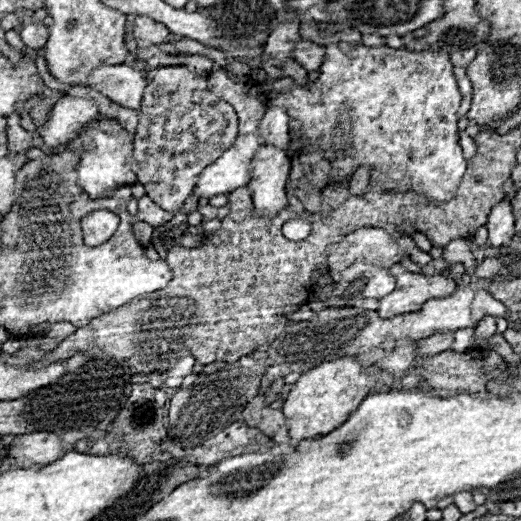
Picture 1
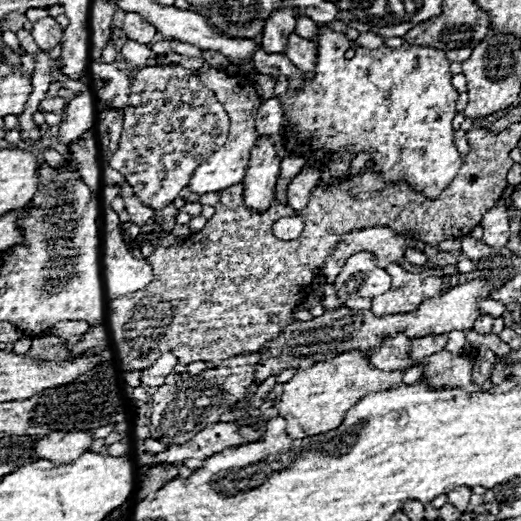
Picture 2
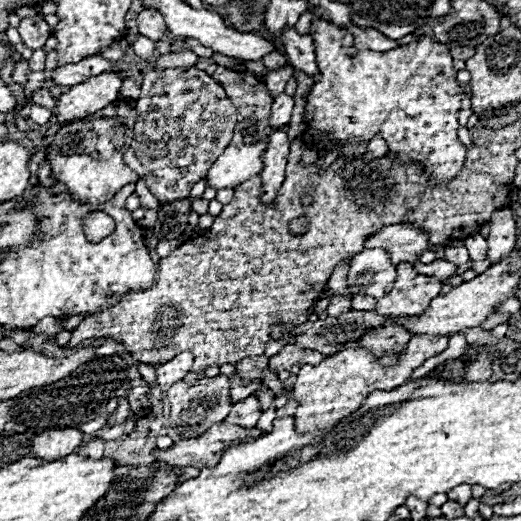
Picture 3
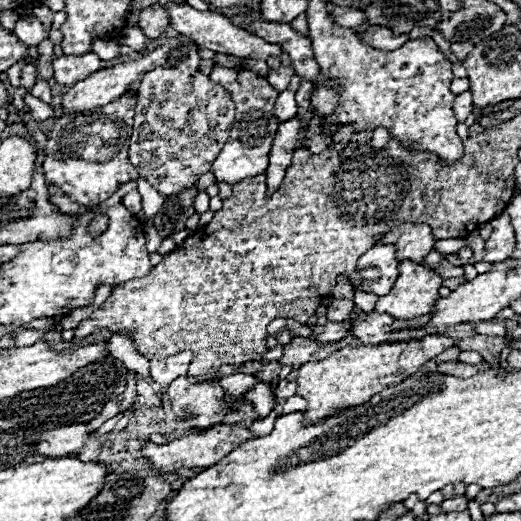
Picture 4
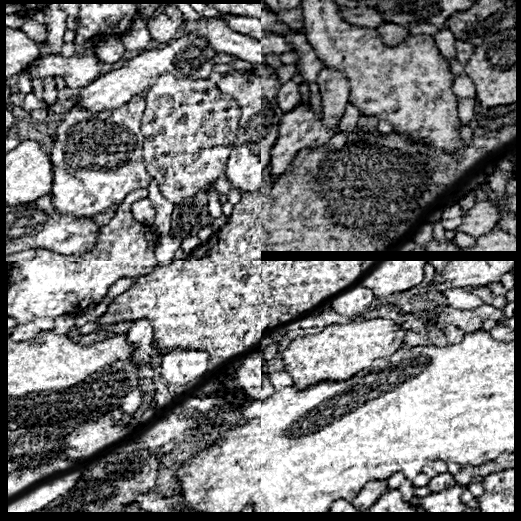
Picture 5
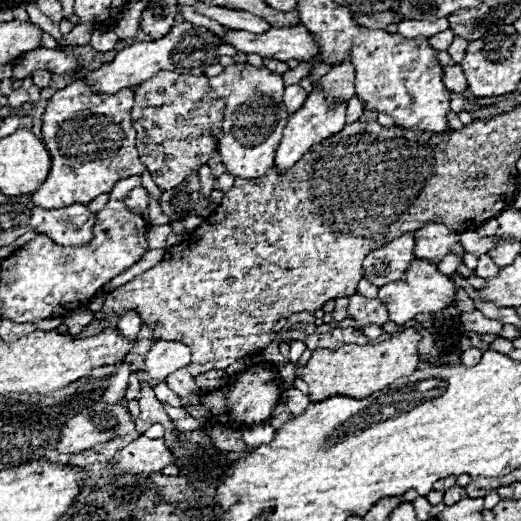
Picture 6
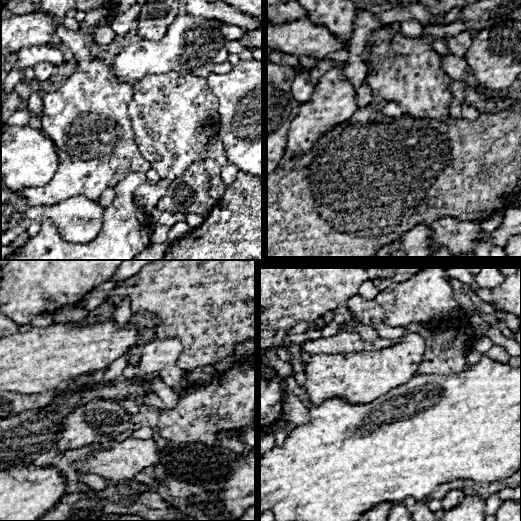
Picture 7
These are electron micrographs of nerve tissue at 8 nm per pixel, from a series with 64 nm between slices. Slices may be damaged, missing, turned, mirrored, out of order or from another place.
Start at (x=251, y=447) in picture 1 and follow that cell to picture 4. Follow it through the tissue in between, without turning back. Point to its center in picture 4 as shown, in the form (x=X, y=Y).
(x=203, y=450)

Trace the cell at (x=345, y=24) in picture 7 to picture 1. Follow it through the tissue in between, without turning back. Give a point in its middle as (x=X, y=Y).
(x=395, y=109)

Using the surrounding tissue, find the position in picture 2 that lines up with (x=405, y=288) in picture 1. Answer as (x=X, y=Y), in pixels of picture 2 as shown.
(x=400, y=288)

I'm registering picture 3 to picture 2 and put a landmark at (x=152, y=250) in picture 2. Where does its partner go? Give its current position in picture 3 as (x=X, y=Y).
(x=167, y=250)

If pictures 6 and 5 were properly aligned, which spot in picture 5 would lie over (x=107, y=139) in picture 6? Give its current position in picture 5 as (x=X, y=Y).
(x=116, y=147)

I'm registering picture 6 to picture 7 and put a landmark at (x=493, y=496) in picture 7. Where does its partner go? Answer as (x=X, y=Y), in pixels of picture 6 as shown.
(x=495, y=488)

